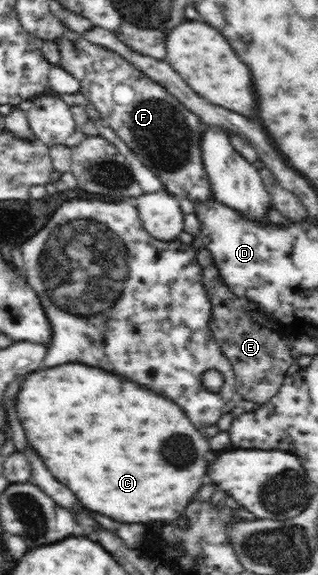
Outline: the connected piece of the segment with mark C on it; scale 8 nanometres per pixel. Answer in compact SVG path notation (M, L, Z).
M67 363L61 367L53 367L53 369L43 369L37 373L29 373L25 377L25 381L21 383L21 391L17 395L17 415L21 419L21 425L25 429L27 435L27 443L33 451L37 451L37 455L43 459L45 467L51 471L51 475L55 479L59 479L63 485L67 485L81 503L85 503L85 507L93 507L91 511L97 511L101 515L107 515L111 519L123 521L123 523L149 523L149 521L173 521L177 517L181 517L181 513L185 511L185 507L191 503L191 499L195 497L195 493L203 487L205 483L205 473L207 473L207 465L209 461L205 459L205 455L211 451L210 444L203 437L200 429L193 425L192 421L187 419L187 415L169 399L149 391L149 389L141 389L139 385L101 371L97 367L89 367L89 365L81 365L81 363Z

